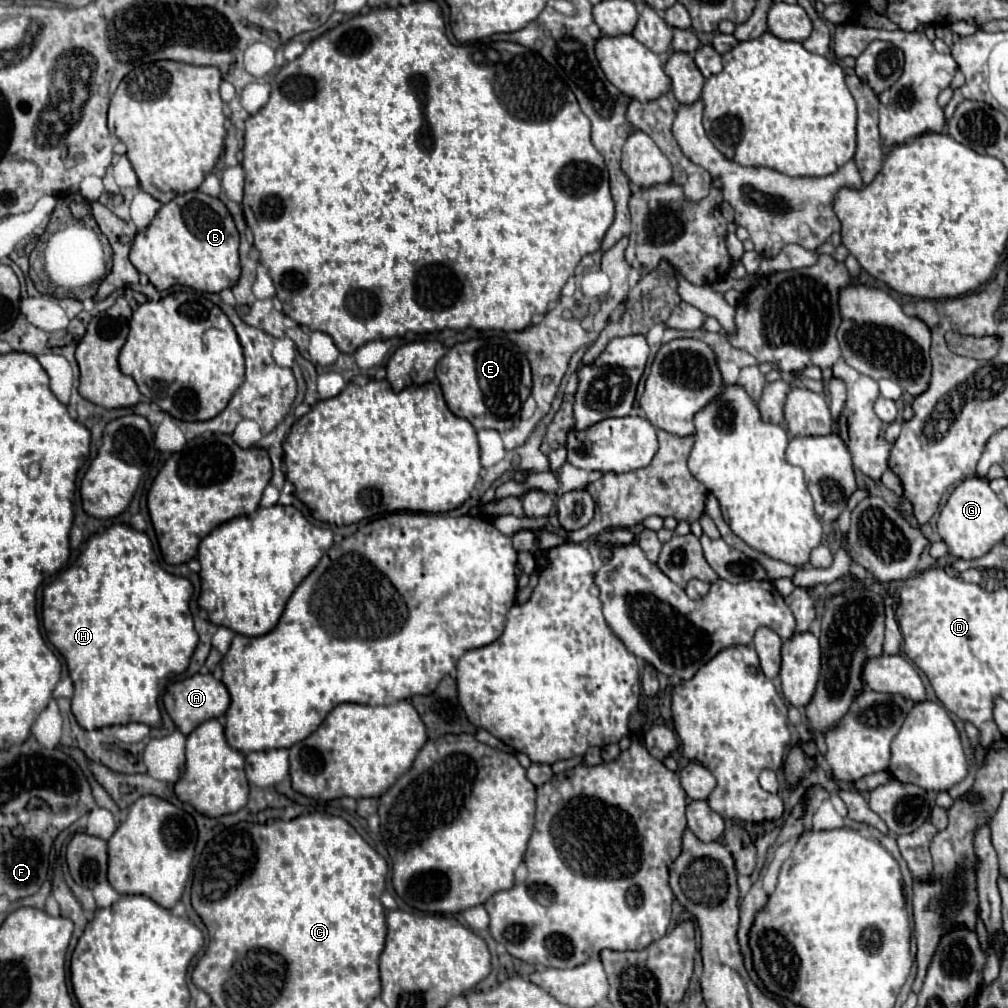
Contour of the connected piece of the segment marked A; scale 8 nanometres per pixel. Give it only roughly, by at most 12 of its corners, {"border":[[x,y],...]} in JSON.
{"border":[[212,673],[168,685],[164,707],[184,735],[224,715],[230,693]]}

